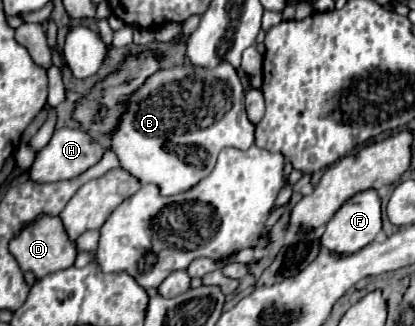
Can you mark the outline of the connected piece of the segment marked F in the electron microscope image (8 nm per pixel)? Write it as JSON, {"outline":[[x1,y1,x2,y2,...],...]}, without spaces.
{"outline":[[374,189,356,193,350,201,346,201,336,213,334,217,328,221,324,235,320,237,320,245,324,249,328,249,334,255,352,255,356,251,360,251,362,247,366,247,368,243,372,243,376,239,376,235,382,229,382,213,380,213,380,201]]}

